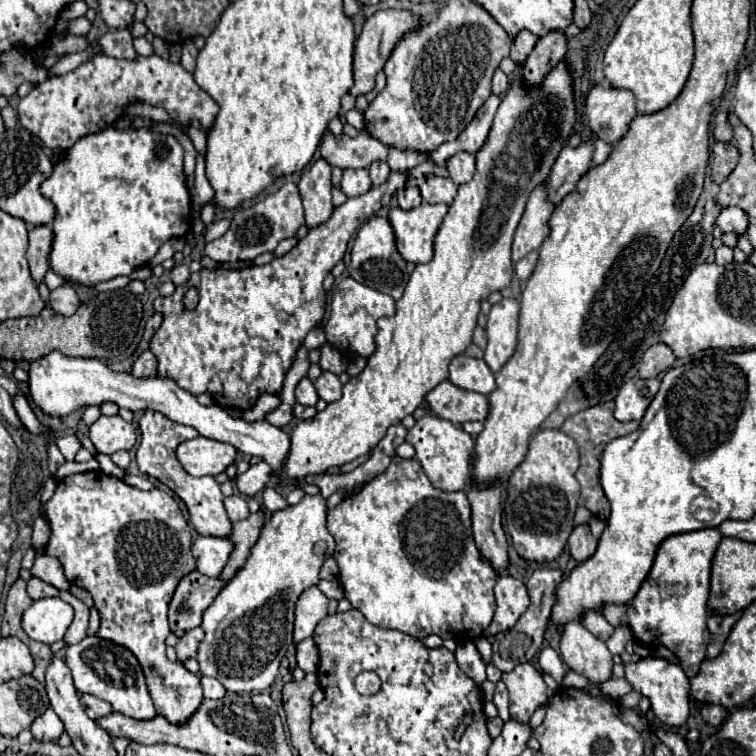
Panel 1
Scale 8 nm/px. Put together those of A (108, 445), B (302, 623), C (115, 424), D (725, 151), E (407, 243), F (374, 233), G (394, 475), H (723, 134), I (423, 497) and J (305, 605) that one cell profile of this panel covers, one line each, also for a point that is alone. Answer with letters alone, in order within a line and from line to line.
A C
B J
D
E
F
G I
H

